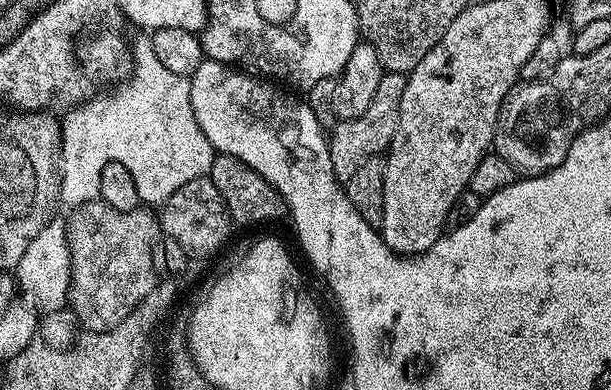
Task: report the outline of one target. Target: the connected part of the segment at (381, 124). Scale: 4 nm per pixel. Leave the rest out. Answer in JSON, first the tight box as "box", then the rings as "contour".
{"box":[328,72,406,167],"contour":[[[382,72],[379,88],[375,91],[375,99],[367,106],[367,111],[350,121],[337,121],[332,126],[328,138],[331,163],[335,167],[349,165],[356,167],[372,157],[381,157],[395,139],[395,131],[399,127],[399,103],[403,99],[406,74]]]}

